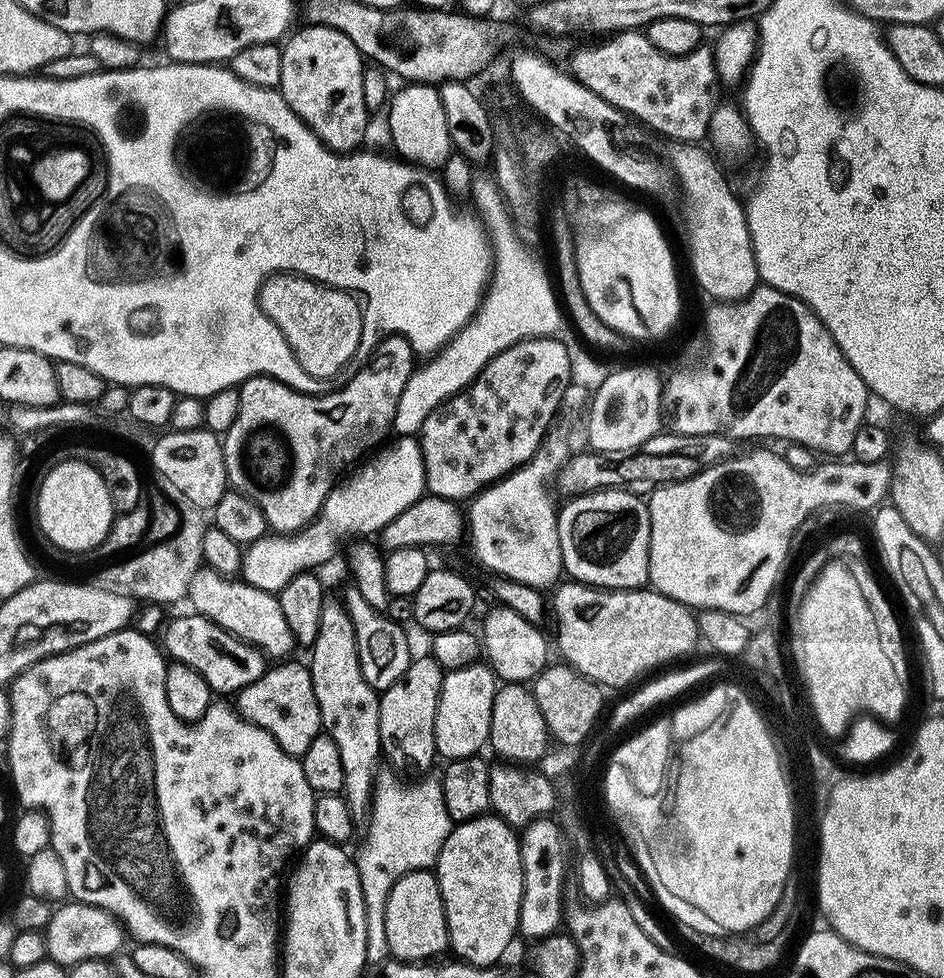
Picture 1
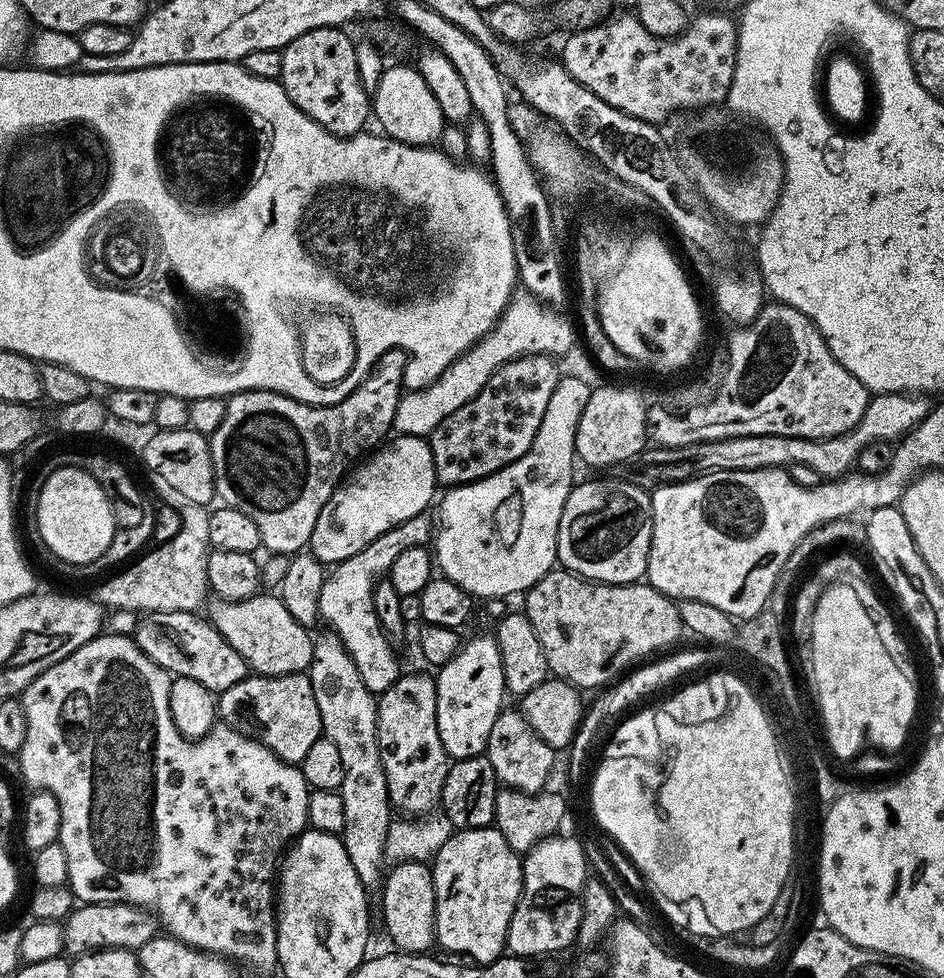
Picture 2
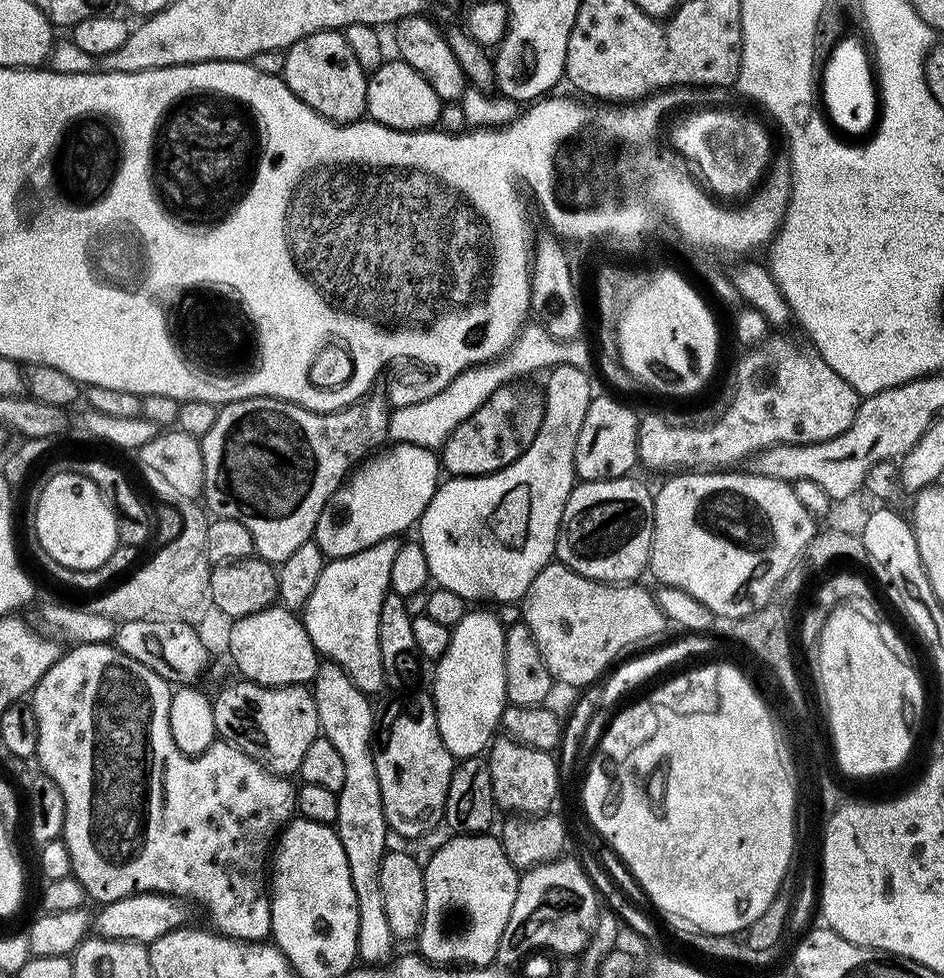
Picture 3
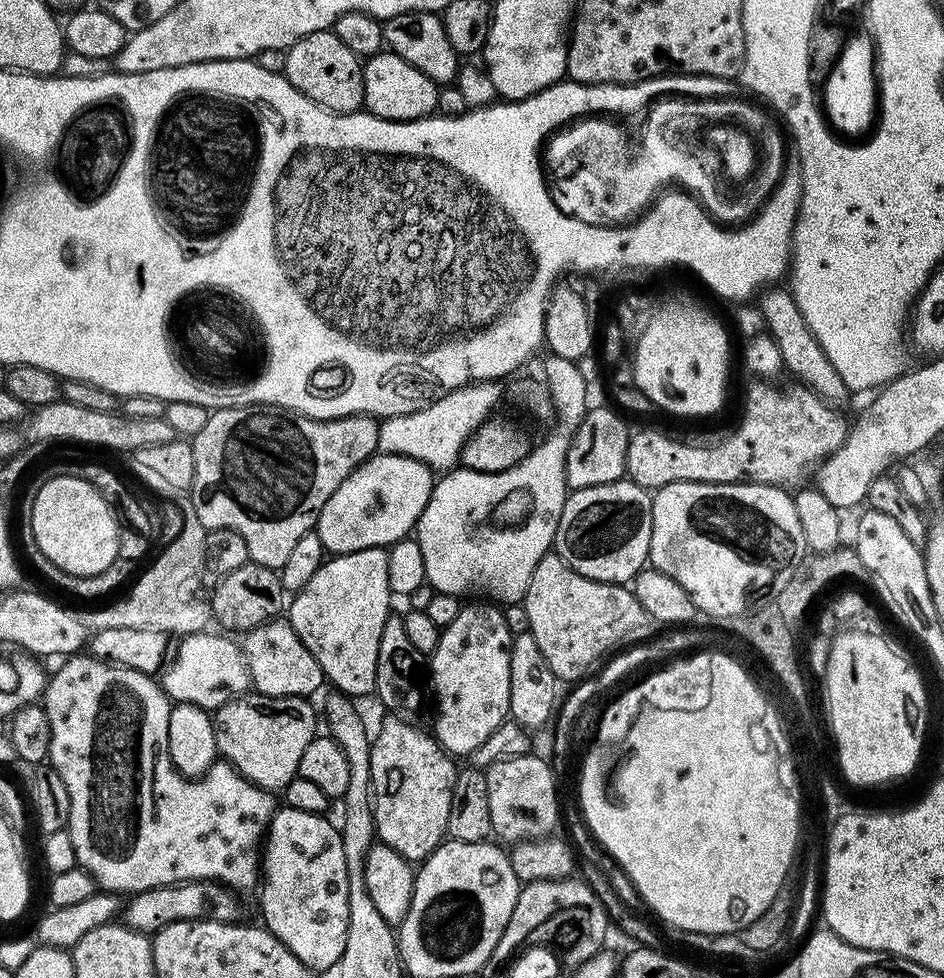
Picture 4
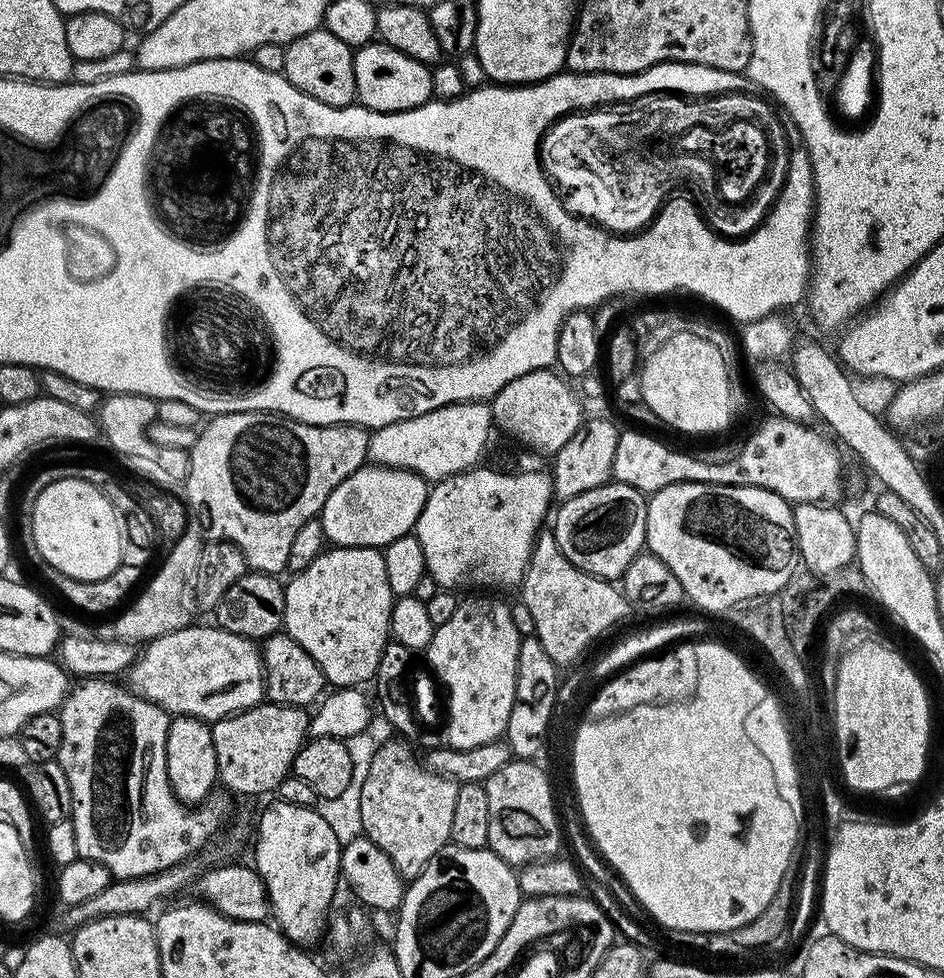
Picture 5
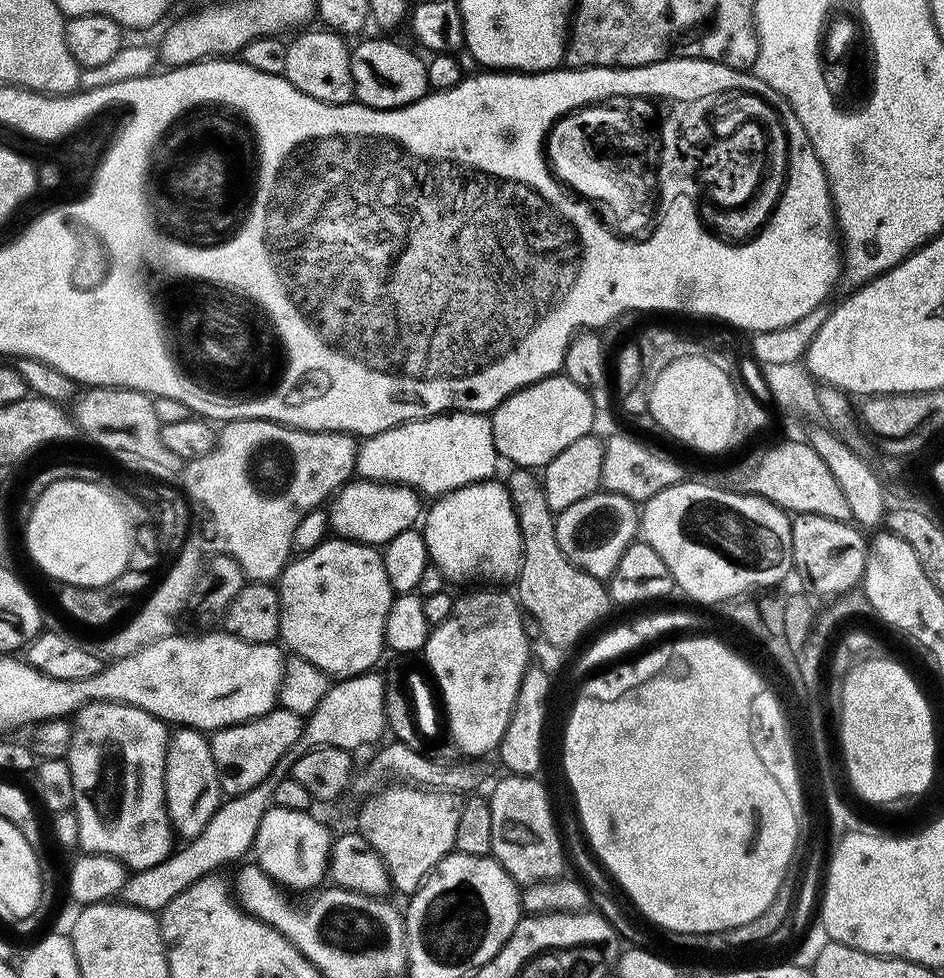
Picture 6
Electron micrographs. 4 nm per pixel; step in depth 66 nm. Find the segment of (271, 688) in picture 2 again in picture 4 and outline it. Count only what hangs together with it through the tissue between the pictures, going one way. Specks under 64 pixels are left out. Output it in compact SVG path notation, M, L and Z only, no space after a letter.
M245 694L226 702L220 708L215 709L212 725L216 735L217 753L227 763L235 768L239 776L243 776L256 788L264 788L273 794L279 793L298 774L298 762L302 762L302 753L306 746L318 735L318 712L312 709L313 701L302 696L290 698L274 698L273 696L261 696L259 694Z

